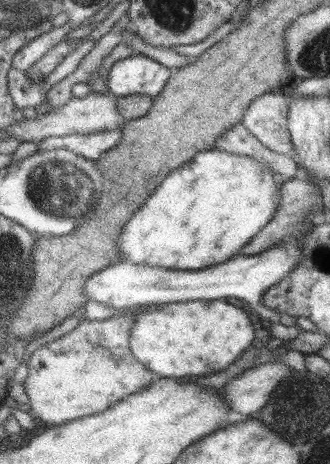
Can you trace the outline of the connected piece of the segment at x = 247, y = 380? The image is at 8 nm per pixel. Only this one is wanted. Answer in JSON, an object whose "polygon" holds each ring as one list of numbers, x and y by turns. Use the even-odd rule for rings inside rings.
{"polygon":[[282,363,257,364,228,381,221,389,221,396,232,411,250,415,260,411,274,392,276,384,292,373]]}

